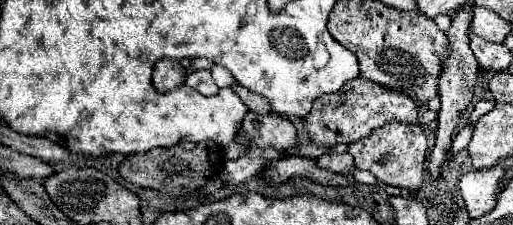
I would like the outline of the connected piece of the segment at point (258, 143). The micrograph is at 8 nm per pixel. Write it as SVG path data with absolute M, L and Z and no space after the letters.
M246 113L242 121L242 133L250 137L250 147L276 147L280 151L288 151L298 143L298 135L294 125L280 115L268 113Z

